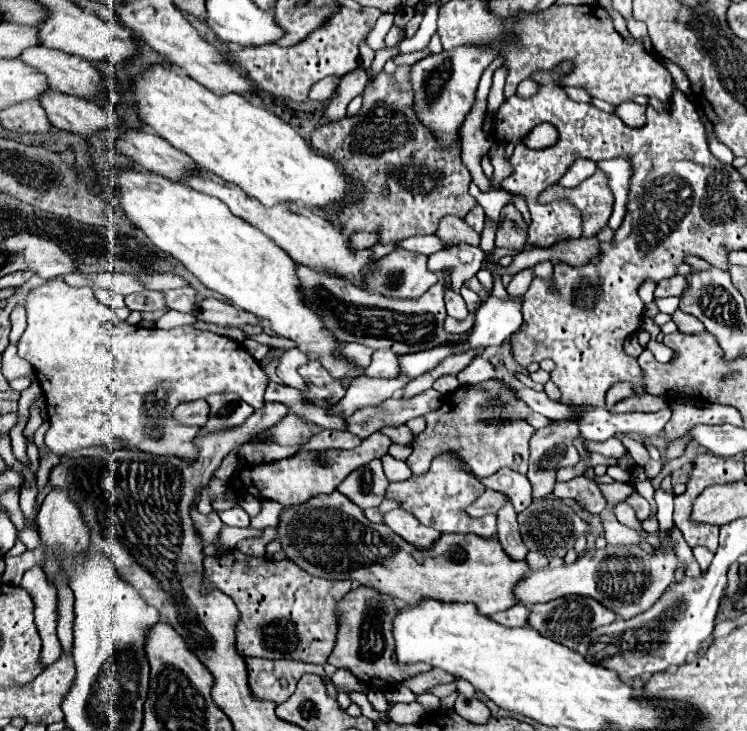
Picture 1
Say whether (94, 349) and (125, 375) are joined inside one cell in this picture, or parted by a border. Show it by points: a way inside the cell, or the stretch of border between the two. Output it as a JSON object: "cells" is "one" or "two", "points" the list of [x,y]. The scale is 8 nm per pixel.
{"cells":"one","points":[[101,371]]}

